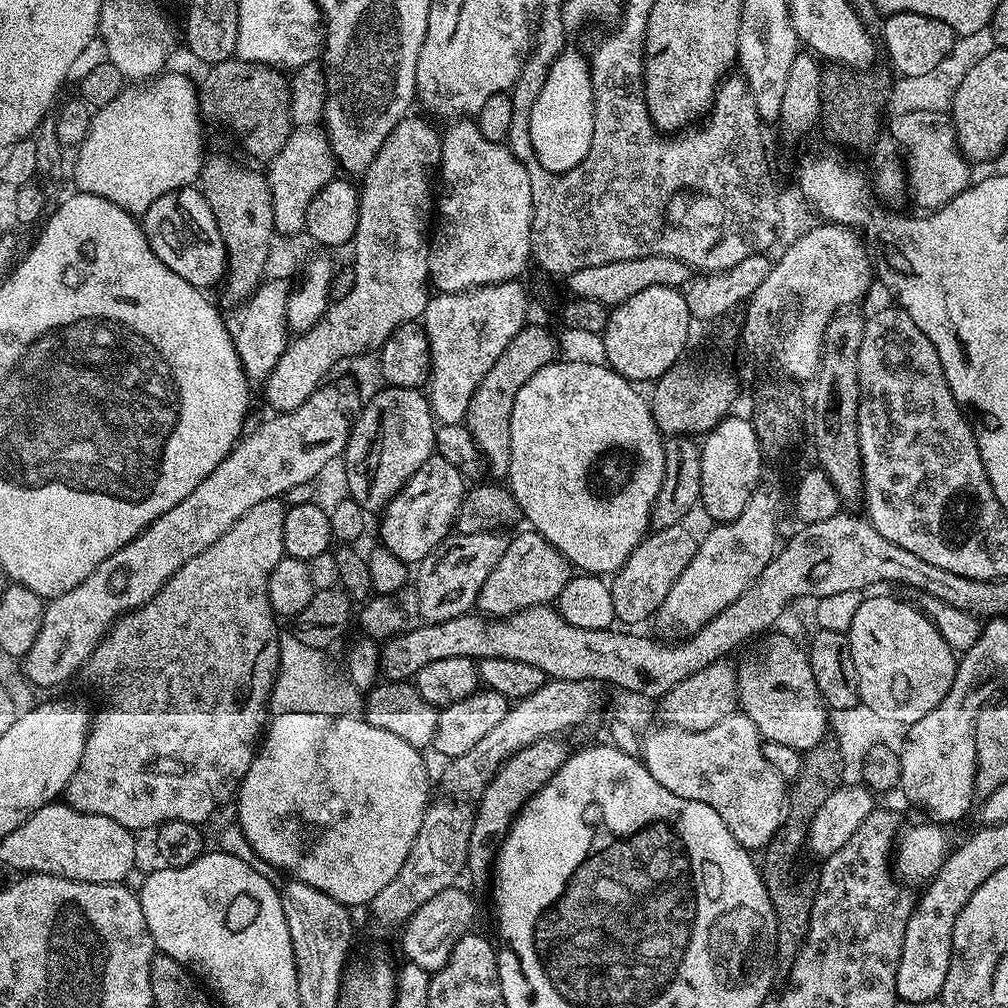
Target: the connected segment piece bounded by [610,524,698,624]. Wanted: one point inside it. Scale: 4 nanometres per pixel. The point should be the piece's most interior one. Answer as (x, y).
(639, 587)

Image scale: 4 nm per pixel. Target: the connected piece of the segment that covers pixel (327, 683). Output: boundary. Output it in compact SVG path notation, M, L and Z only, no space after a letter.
M295 631L280 633L280 669L272 684L270 708L278 712L317 712L331 716L351 716L361 707L362 693L352 681L340 676L328 665L325 653L314 646L306 646L296 637Z

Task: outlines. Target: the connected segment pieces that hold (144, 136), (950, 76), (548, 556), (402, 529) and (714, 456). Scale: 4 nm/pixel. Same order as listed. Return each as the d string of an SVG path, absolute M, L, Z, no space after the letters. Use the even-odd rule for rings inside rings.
M164 70L159 75L146 79L139 86L125 87L124 91L118 94L118 98L114 98L114 102L110 102L106 106L95 109L92 125L86 134L86 138L81 142L79 148L75 149L76 156L76 188L82 192L89 192L95 196L106 198L110 202L114 202L126 210L131 216L137 218L143 217L144 211L154 202L158 202L158 198L162 198L162 194L173 192L179 188L187 188L197 183L200 175L200 165L202 163L202 155L200 156L200 124L202 125L202 117L199 106L199 94L197 85L192 84L192 80L188 76L183 76L180 72L170 72Z
M990 26L983 27L971 34L957 37L950 52L938 62L937 66L927 74L920 75L899 75L889 87L889 111L893 115L912 113L912 111L938 111L947 113L952 106L954 90L965 78L967 71L977 63L982 62L990 51L997 48L993 30ZM897 80L897 81L896 81Z
M534 530L520 532L509 539L506 554L498 558L498 566L490 570L490 578L482 582L482 590L476 599L476 608L483 615L493 618L509 616L539 604L551 605L562 594L566 582L570 582L574 569L556 548L552 547L542 534Z
M434 454L412 475L410 482L402 486L400 493L383 508L379 517L379 543L388 548L390 554L398 557L403 564L419 565L420 561L425 560L453 531L465 491L466 477L460 469Z
M729 414L717 423L711 432L703 437L700 444L702 458L702 486L699 503L713 516L716 524L728 524L742 510L746 510L746 502L754 494L754 490L762 483L760 471L764 468L766 457L760 451L760 439L751 419L744 420L737 414Z

